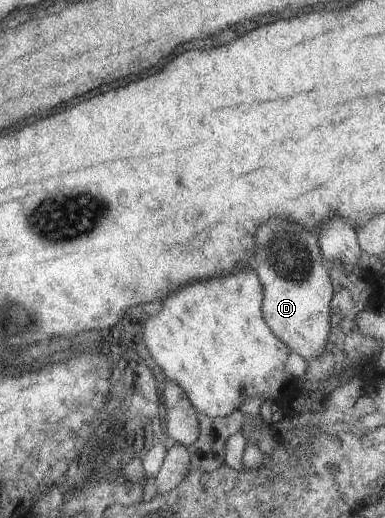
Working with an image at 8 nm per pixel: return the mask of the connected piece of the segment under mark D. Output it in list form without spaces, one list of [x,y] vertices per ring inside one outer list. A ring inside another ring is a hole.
[[[270,219],[262,227],[258,227],[252,253],[252,266],[263,289],[261,312],[266,325],[291,352],[297,353],[306,361],[317,358],[324,351],[331,328],[329,315],[333,287],[317,236],[316,233],[306,231],[303,227],[288,223],[284,219]]]

